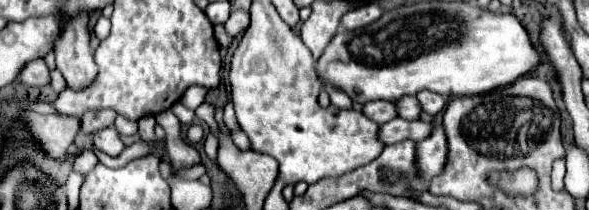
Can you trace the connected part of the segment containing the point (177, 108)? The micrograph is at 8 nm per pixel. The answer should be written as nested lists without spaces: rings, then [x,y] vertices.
[[[179,101],[171,107],[171,111],[177,115],[177,119],[179,119],[183,125],[189,125],[189,123],[193,121],[193,117],[195,117],[195,113],[193,113],[193,111],[189,111],[187,107],[183,107]]]

